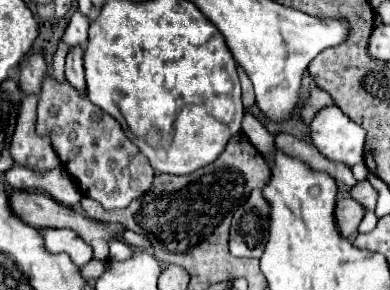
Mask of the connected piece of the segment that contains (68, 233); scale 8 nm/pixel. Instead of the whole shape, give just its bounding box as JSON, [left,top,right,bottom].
[42,228,94,266]

